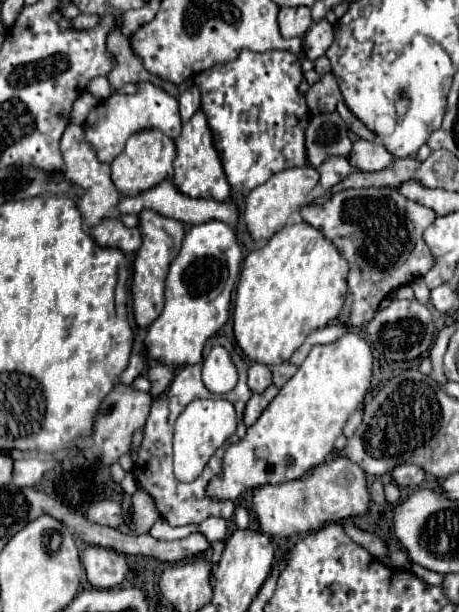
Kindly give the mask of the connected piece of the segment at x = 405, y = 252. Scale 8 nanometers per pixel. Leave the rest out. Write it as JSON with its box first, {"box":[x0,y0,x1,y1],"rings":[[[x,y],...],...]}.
{"box":[301,187,435,327],"rings":[[[367,187],[367,189],[343,189],[333,193],[325,203],[321,205],[305,205],[301,209],[301,217],[305,223],[313,225],[315,229],[319,229],[323,233],[325,239],[329,239],[337,251],[341,253],[341,257],[345,257],[349,261],[349,275],[347,275],[347,299],[345,305],[341,309],[341,313],[337,315],[337,321],[347,325],[347,327],[363,327],[367,321],[373,319],[373,313],[379,309],[381,299],[385,299],[385,295],[393,289],[397,289],[401,283],[405,283],[405,277],[399,275],[399,269],[403,269],[403,265],[411,265],[411,277],[407,279],[417,279],[423,277],[431,265],[433,265],[433,255],[429,251],[429,247],[425,245],[421,233],[423,227],[427,227],[433,219],[435,213],[427,213],[429,209],[423,209],[421,205],[401,197],[401,193],[397,193],[393,187]]]}

